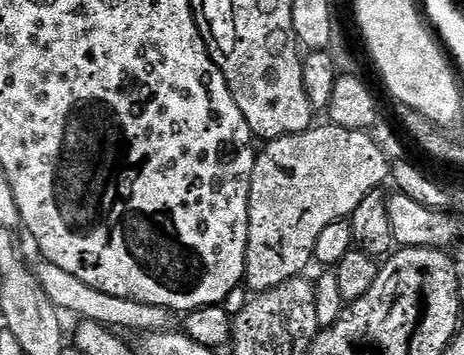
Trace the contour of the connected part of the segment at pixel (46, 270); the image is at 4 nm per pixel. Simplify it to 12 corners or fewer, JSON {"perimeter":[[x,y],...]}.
{"perimeter":[[54,263],[35,275],[62,312],[112,330],[165,331],[171,315],[116,298]]}

